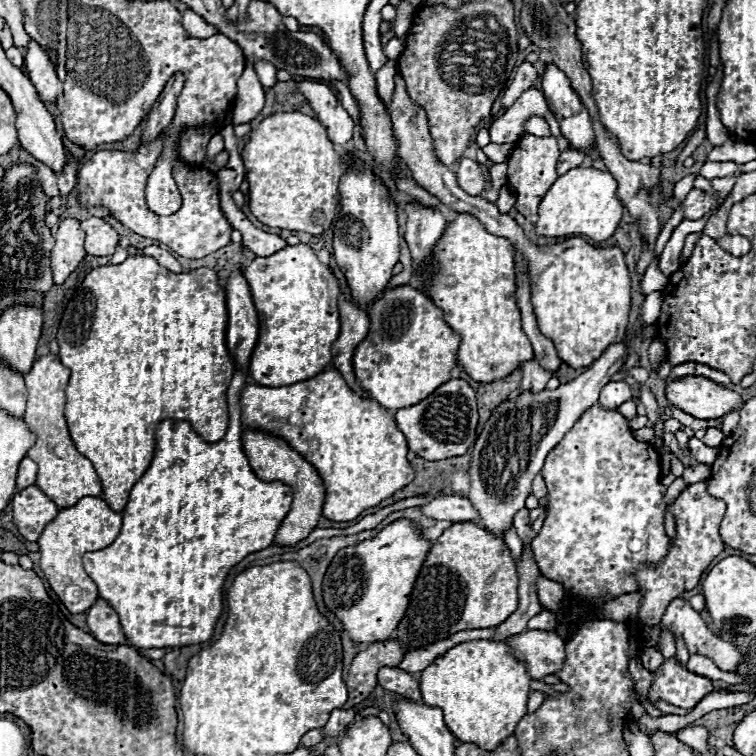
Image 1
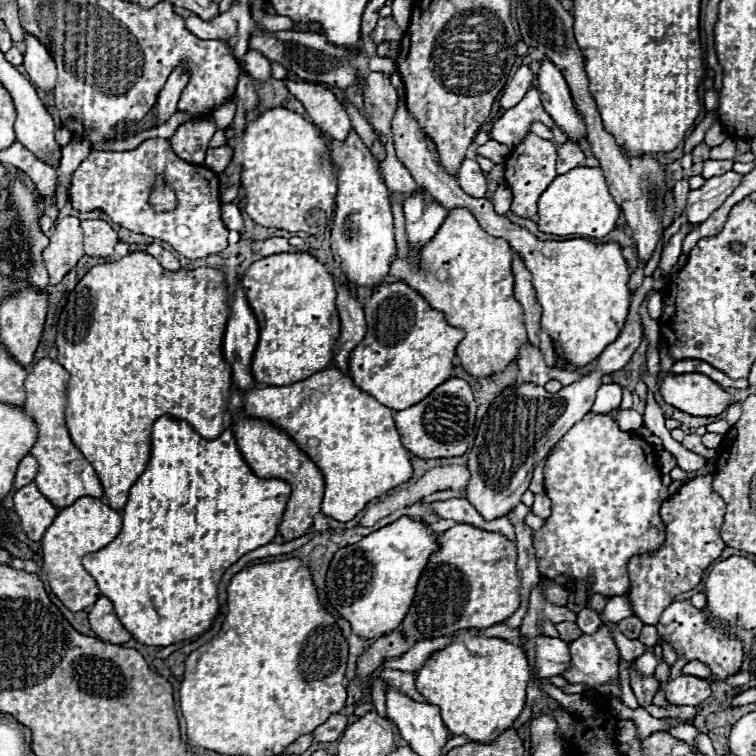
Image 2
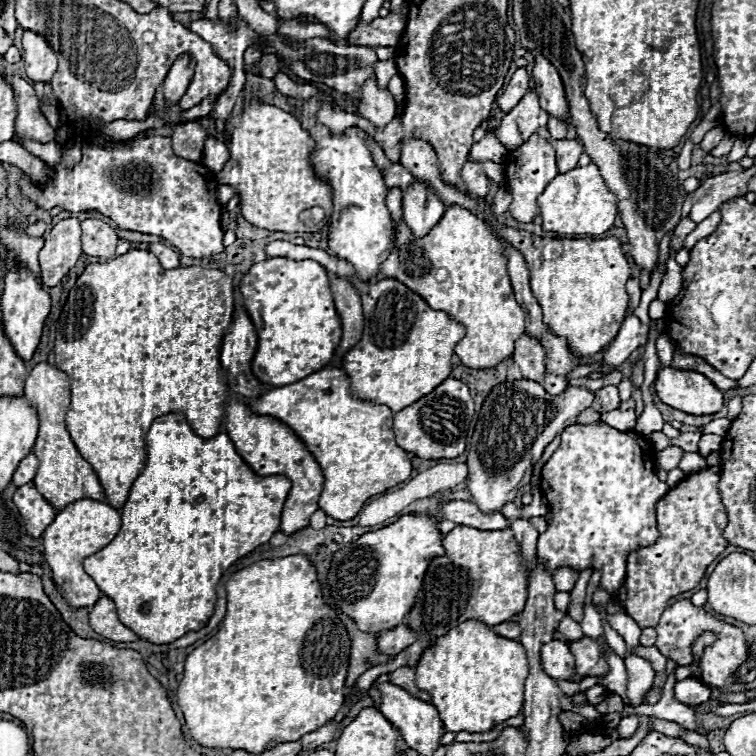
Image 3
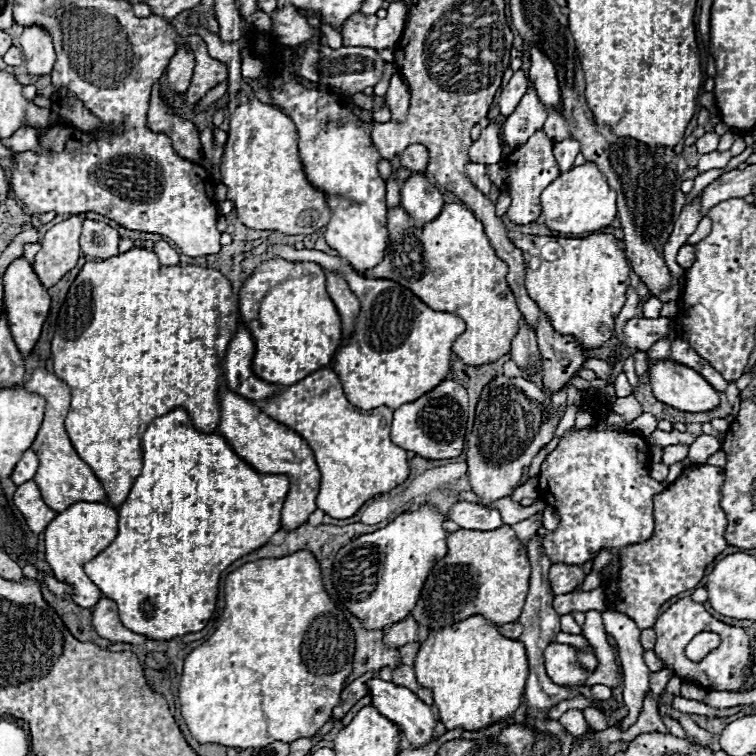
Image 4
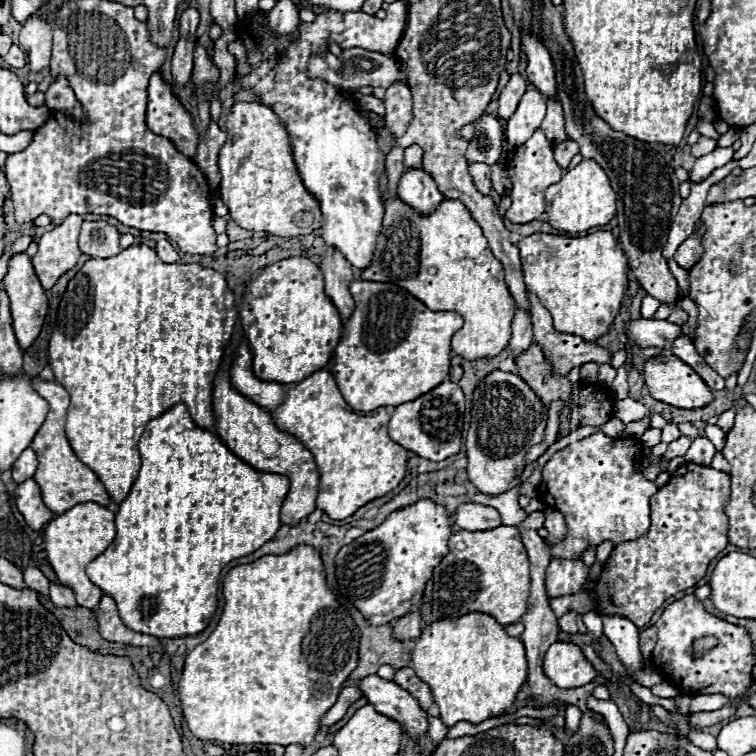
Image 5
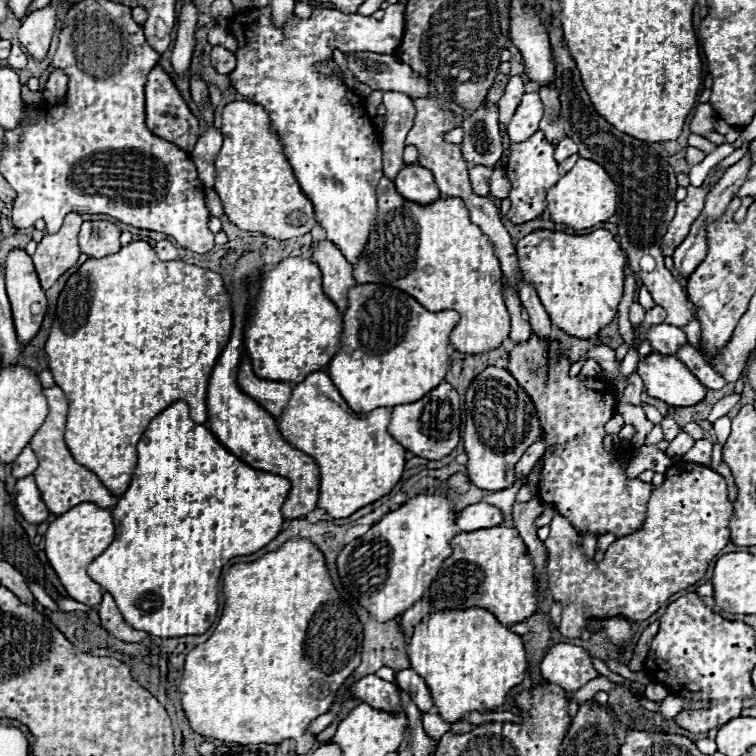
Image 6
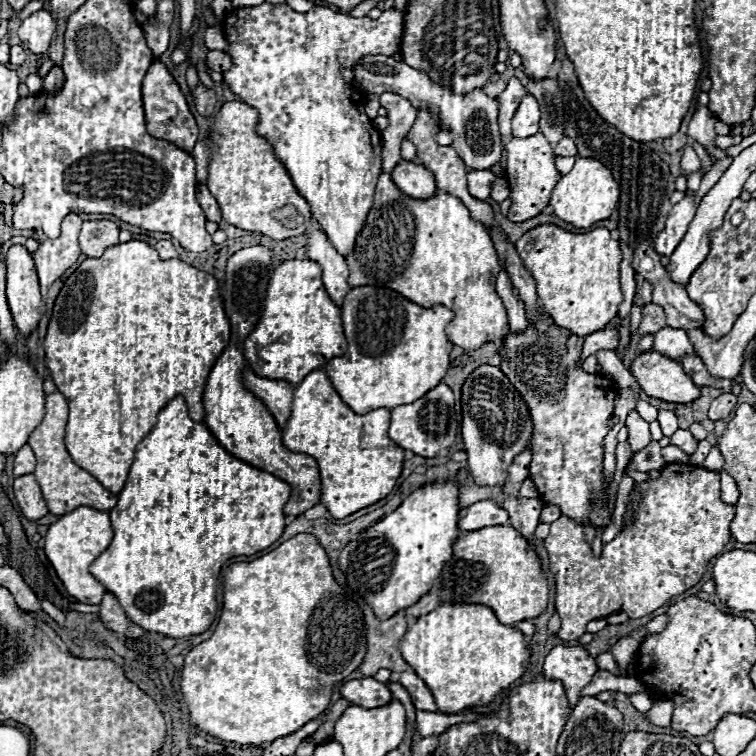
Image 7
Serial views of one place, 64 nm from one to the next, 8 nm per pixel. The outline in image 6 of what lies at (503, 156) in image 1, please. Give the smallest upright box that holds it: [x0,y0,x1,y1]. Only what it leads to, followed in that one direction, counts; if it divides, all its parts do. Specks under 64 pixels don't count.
[462,102,502,166]

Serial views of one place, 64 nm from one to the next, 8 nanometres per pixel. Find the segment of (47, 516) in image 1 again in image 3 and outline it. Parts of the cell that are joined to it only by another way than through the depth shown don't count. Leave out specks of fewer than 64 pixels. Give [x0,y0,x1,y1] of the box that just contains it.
[14,482,58,538]

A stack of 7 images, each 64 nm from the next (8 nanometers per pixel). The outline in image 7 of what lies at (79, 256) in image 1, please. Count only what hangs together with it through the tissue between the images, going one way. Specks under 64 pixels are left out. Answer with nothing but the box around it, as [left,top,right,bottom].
[34,214,84,288]

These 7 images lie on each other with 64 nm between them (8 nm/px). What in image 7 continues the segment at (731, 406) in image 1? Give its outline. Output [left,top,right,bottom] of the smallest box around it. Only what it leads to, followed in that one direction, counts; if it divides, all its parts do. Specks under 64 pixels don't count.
[630,352,700,404]

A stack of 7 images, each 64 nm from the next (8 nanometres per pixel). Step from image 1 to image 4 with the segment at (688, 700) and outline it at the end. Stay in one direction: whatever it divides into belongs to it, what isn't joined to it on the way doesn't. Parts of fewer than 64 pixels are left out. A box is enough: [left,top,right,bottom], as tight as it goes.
[678,682,708,702]

